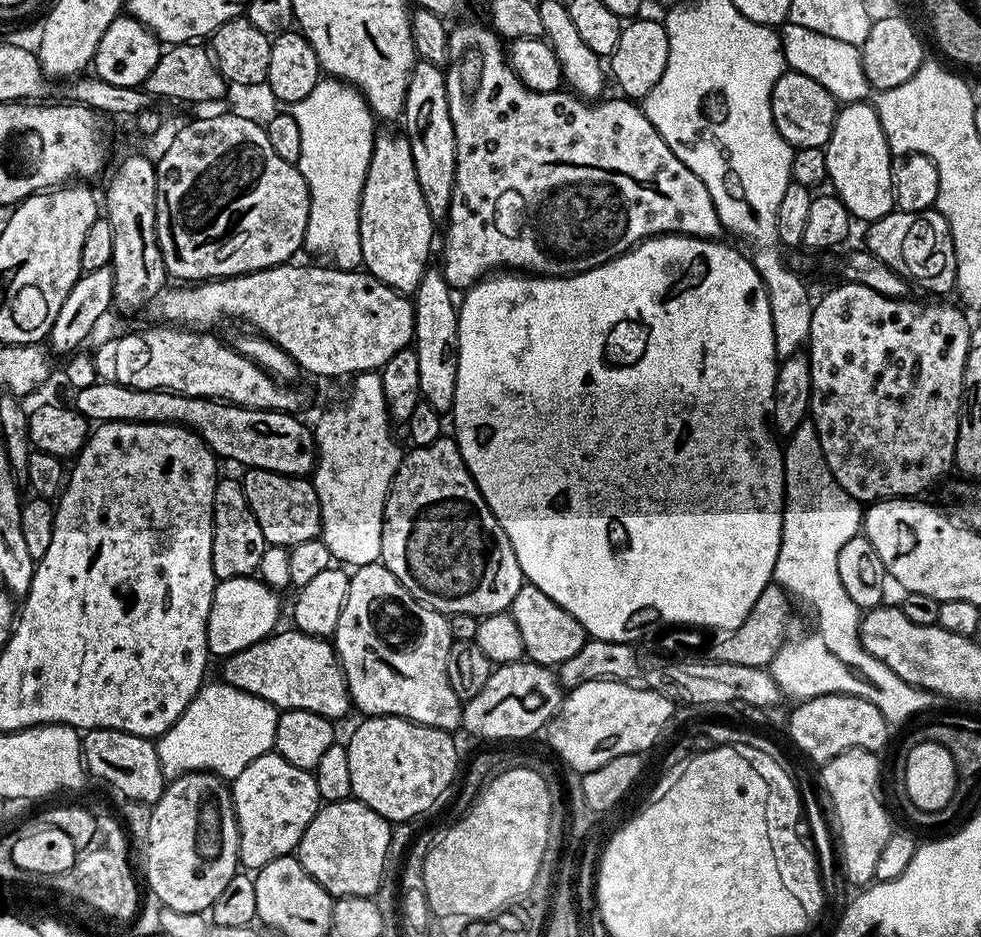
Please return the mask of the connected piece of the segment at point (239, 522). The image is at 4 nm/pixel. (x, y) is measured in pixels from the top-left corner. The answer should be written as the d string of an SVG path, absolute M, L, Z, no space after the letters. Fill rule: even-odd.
M217 479L212 503L212 569L217 581L239 576L251 576L259 569L266 545L262 538L262 526L250 510L250 502L239 479Z

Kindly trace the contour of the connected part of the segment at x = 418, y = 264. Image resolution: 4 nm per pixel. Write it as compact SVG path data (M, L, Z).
M388 132L377 135L372 147L370 166L360 199L360 241L362 242L363 267L366 271L401 294L415 293L422 282L424 271L430 267L428 255L432 252L432 227L434 221L422 198L422 186L418 186L418 174L414 170L414 158L410 154L408 137Z

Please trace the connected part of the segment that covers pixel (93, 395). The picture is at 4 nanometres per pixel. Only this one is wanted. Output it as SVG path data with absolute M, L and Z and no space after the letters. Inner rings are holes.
M98 380L75 393L76 411L91 423L130 421L132 423L173 424L199 433L215 455L238 462L244 468L264 469L287 476L309 475L315 469L315 435L308 425L302 426L293 413L242 408L223 401L198 399L175 392L140 391L131 385Z

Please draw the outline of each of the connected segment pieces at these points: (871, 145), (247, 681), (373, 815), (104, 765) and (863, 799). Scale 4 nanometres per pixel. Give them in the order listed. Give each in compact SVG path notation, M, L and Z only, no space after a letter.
M848 102L837 111L834 130L830 134L824 148L828 180L832 184L831 191L840 197L846 206L849 216L857 221L871 222L882 218L886 213L893 211L893 198L891 190L891 162L894 153L888 148L888 139L882 130L882 122L875 107L868 102Z
M277 631L223 661L223 683L270 702L277 710L310 710L333 722L350 712L348 683L331 639L305 632Z
M349 798L325 803L316 817L308 823L300 839L300 845L294 853L300 861L302 870L318 882L334 898L341 896L371 896L377 895L380 883L384 880L384 863L388 860L388 847L392 844L393 825L382 819L377 812L370 810L361 800Z
M90 728L83 733L82 751L84 766L100 780L105 780L110 787L126 800L137 800L153 805L162 798L166 787L166 777L155 743L149 737L135 736L122 730L109 728Z
M851 748L823 765L824 788L840 831L838 864L844 867L844 876L850 883L860 884L856 886L867 886L876 880L876 863L894 830L888 808L880 797L880 758L865 748Z

